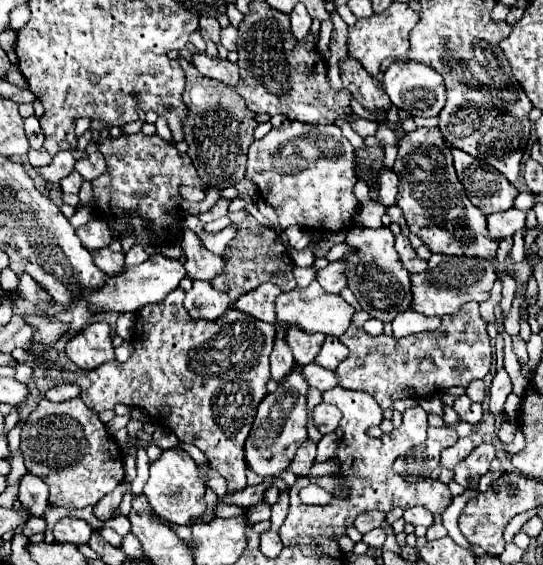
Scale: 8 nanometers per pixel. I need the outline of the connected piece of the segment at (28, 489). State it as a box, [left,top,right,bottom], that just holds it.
[18,474,48,518]

